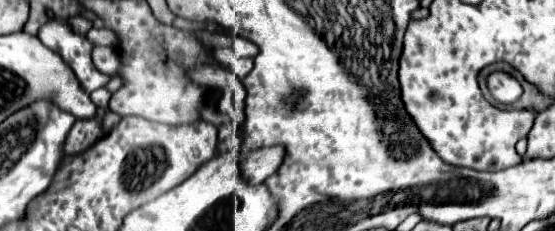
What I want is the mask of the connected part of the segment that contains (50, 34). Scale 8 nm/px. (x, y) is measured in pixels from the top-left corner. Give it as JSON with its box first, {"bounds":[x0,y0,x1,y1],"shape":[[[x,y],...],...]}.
{"bounds":[39,20,109,92],"shape":[[[51,20],[39,30],[39,40],[61,54],[61,58],[67,62],[67,66],[75,72],[85,92],[93,92],[109,82],[107,74],[101,74],[93,62],[91,62],[91,50],[93,44],[85,36],[77,36],[65,20]]]}

